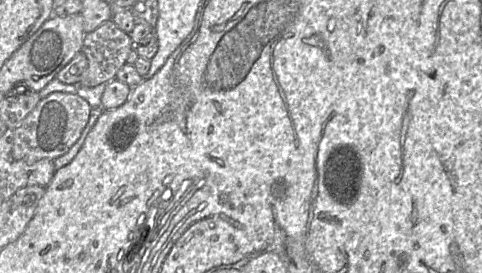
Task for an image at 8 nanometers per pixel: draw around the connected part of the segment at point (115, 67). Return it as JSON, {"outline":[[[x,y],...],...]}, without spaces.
{"outline":[[[112,19],[85,34],[81,52],[87,57],[88,68],[76,84],[95,87],[115,80],[134,45],[129,34],[119,29]]]}

